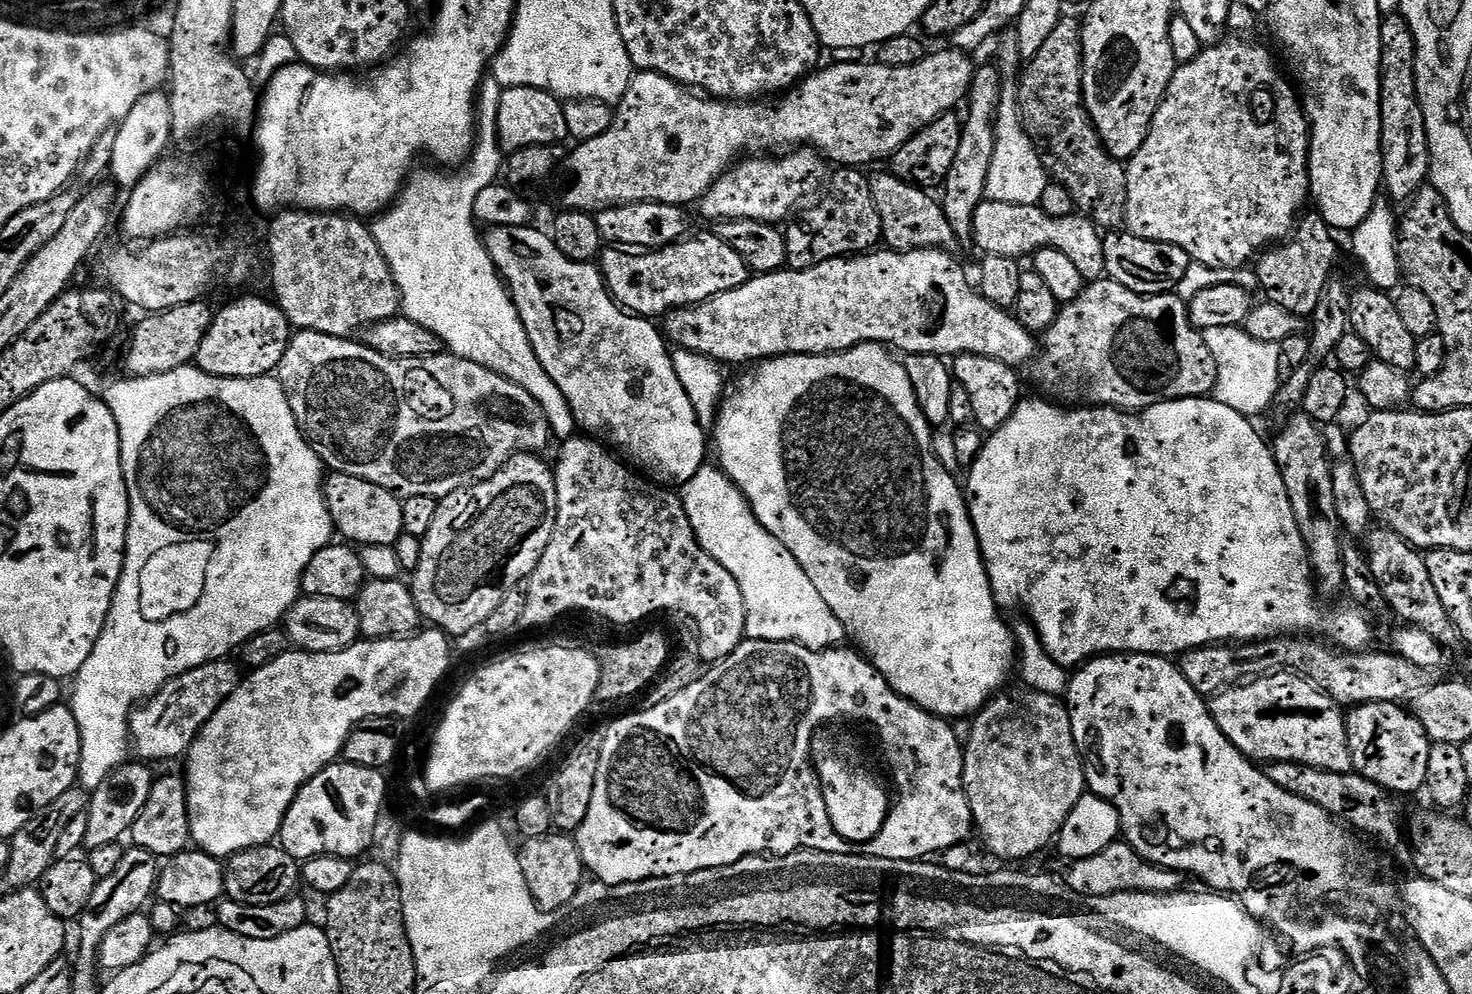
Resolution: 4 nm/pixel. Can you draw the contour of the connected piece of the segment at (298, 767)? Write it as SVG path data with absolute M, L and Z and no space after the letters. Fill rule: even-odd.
M291 651L282 653L277 660L272 660L269 664L262 665L249 680L244 680L241 684L237 683L224 697L219 710L211 717L204 731L186 753L186 761L188 760L186 787L188 789L188 818L192 826L191 839L199 851L207 852L210 856L227 858L247 848L260 848L263 844L272 844L279 837L282 822L294 798L300 792L300 787L306 781L313 780L323 768L327 768L344 751L343 742L338 742L338 652Z

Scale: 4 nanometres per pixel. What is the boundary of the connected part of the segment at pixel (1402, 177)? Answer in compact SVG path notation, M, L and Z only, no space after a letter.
M1392 14L1383 21L1384 50L1380 53L1380 153L1383 187L1393 201L1415 197L1430 176L1432 159L1426 138L1426 122L1416 94L1416 47L1403 15Z

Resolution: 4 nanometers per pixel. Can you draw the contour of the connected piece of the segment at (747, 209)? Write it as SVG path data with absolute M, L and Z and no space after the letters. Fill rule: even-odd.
M808 146L789 152L792 153L785 160L778 161L776 165L758 162L752 172L742 176L730 174L714 184L702 201L705 218L709 222L719 218L761 220L767 224L783 221L795 209L792 207L796 203L799 205L801 201L817 191L815 188L819 186L820 179L824 176L825 161L819 152Z

